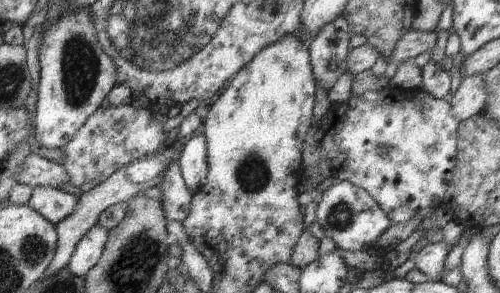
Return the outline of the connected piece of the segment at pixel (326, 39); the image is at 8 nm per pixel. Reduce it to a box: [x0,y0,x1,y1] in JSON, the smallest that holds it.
[307,16,352,91]

